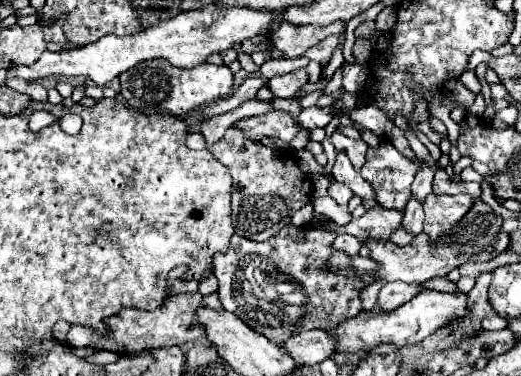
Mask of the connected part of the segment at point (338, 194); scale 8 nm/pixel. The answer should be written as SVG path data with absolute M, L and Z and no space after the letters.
M330 179L328 195L338 201L338 204L347 204L354 193L352 193L350 189L346 189L346 185L342 185L342 183Z

